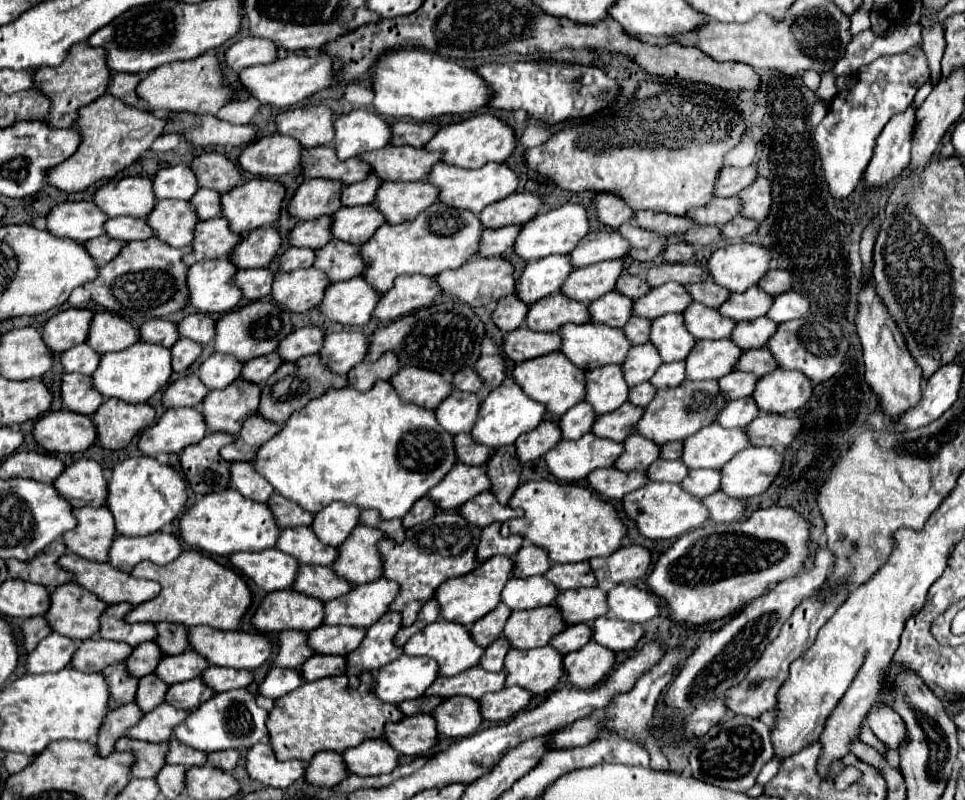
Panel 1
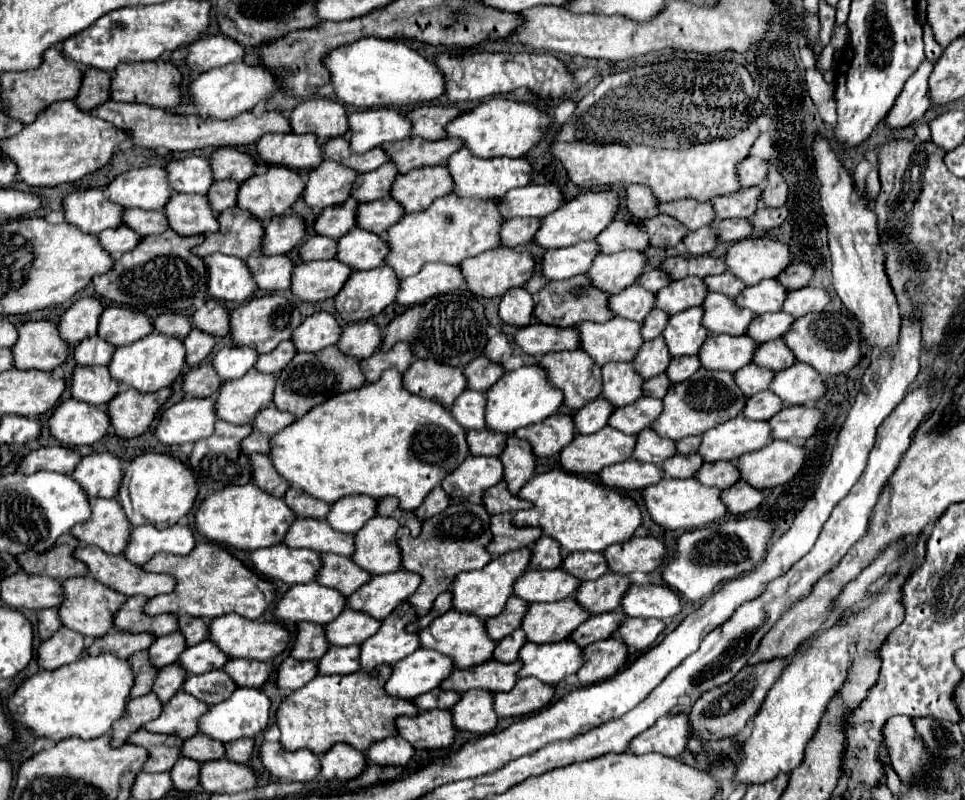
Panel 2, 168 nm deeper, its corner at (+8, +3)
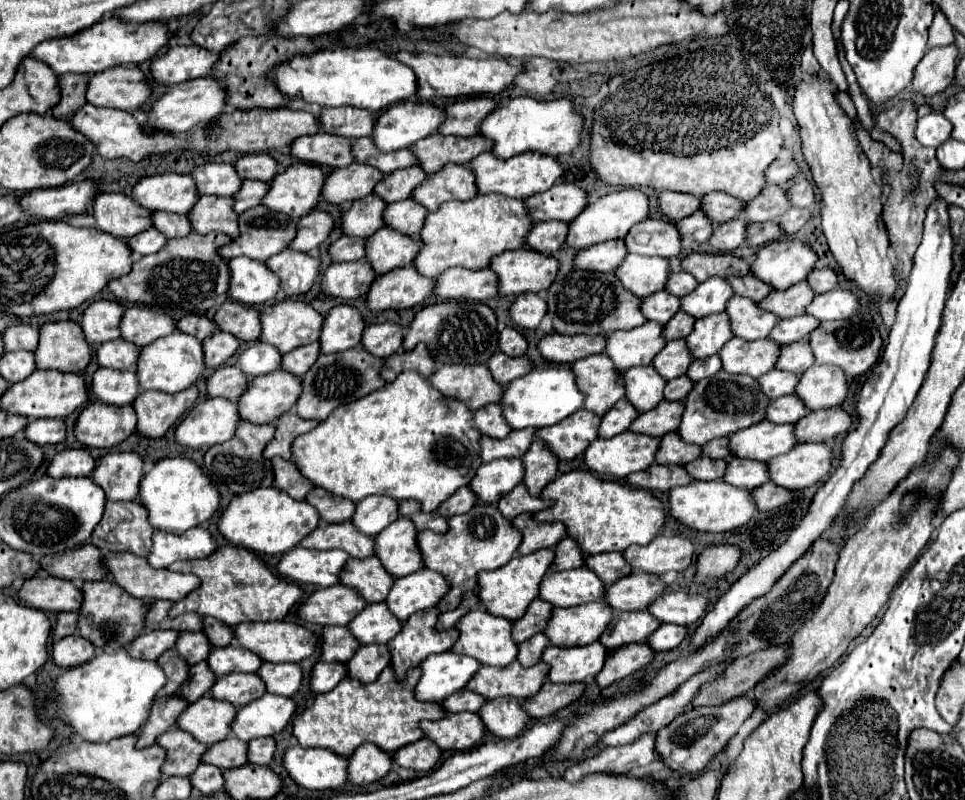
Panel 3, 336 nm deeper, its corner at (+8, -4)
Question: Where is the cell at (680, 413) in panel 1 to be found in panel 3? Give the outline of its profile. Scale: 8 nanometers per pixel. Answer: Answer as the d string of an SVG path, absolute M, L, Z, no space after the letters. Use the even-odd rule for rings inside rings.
M722 369L718 375L706 377L694 385L690 395L684 399L684 413L676 433L684 443L702 447L716 437L726 437L728 433L762 421L770 403L772 401L760 393L756 379L748 375L730 375Z

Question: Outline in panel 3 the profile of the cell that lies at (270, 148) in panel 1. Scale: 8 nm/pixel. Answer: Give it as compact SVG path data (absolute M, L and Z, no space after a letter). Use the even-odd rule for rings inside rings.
M316 133L310 137L298 137L290 145L290 155L296 161L336 169L352 163L350 157L350 141L342 137L334 137L328 133Z

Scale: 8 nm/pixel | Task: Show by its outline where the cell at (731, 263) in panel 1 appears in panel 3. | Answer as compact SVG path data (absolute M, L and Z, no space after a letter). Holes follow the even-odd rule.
M772 241L764 245L756 253L750 275L770 283L774 289L786 289L804 281L816 263L816 253L804 247L800 241Z

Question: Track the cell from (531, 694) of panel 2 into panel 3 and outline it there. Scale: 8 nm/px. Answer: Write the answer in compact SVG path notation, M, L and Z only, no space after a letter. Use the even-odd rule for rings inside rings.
M544 683L536 695L522 701L522 709L532 719L544 719L576 701L582 695L582 691L584 691L582 683L570 683L570 685Z

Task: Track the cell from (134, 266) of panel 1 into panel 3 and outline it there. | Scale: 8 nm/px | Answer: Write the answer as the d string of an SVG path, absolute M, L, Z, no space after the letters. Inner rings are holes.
M190 233L180 239L168 239L162 251L138 259L128 275L112 279L108 291L124 303L138 303L166 311L176 321L188 313L206 313L214 307L216 297L224 295L228 289L228 267L216 253L216 249L226 243L230 243L230 237L224 233Z

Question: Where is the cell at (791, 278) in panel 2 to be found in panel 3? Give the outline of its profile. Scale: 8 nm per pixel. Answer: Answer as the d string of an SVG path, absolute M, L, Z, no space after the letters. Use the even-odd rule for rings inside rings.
M816 267L806 281L810 287L814 287L816 293L826 293L836 287L836 273L830 267Z

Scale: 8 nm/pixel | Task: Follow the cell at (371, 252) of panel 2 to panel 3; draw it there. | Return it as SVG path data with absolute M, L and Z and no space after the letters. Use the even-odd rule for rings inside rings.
M382 227L378 233L374 233L368 239L370 239L370 247L366 247L366 259L370 261L370 265L378 275L398 267L406 267L422 245L418 243L418 239L396 233L386 227Z

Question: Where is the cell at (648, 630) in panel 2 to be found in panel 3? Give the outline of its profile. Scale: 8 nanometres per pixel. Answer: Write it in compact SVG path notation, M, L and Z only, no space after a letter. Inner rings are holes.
M664 623L654 633L650 633L650 637L646 639L646 645L652 647L652 651L670 651L678 647L686 635L688 635L686 627Z

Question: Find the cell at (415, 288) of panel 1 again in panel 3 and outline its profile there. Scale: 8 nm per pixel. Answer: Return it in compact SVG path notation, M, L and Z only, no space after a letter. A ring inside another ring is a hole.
M452 267L434 279L432 293L438 299L484 301L496 295L496 275L490 269L470 271L464 267Z

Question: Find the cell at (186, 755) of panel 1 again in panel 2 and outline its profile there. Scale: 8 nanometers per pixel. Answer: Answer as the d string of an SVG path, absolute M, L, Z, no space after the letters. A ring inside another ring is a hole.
M198 734L198 736L192 736L192 738L184 740L182 756L194 758L194 760L198 760L198 762L222 760L222 758L226 758L226 748L224 748L222 742L212 740L210 736Z

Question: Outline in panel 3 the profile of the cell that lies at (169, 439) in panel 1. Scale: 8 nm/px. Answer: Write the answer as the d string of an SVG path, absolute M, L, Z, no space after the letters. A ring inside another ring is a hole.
M222 397L206 399L182 417L174 431L174 439L184 447L212 447L228 441L234 435L238 421L236 403Z

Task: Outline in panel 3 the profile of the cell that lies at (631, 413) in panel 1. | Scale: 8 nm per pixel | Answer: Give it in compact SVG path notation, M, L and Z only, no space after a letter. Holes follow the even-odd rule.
M662 401L658 407L654 407L654 411L640 413L638 419L634 419L634 425L630 425L630 431L650 437L662 437L678 427L680 417L682 417L682 403Z

